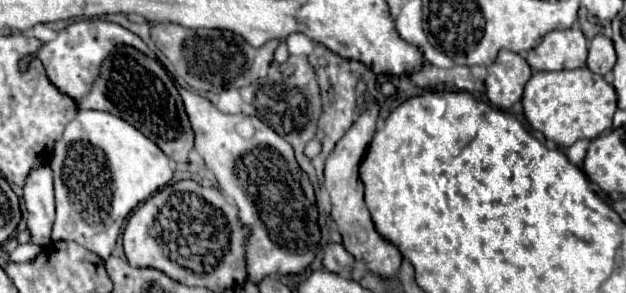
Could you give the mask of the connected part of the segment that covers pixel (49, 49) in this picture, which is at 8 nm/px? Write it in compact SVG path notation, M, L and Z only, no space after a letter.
M85 19L85 21L71 23L67 29L59 31L53 41L43 43L39 47L39 51L35 53L35 57L43 63L49 81L61 93L69 95L71 99L79 99L79 97L83 97L89 91L89 87L91 87L91 83L93 83L93 79L95 79L95 75L97 75L103 59L109 55L109 51L117 43L133 45L139 51L143 51L145 55L151 55L149 47L135 33L127 31L125 27L121 27L117 23L111 23L111 21L101 21L101 19L91 21L91 19Z

